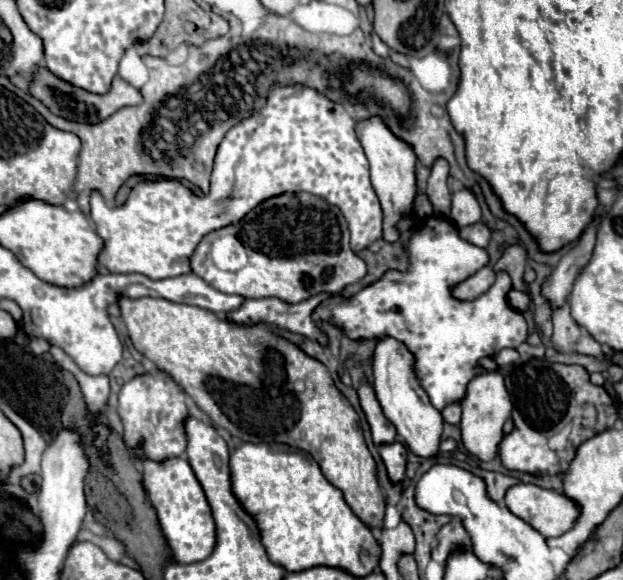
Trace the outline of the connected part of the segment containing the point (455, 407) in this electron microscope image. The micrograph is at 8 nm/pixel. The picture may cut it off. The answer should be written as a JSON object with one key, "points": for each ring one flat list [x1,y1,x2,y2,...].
{"points":[[456,402,456,404,446,406,446,408,442,410,442,416,444,416,444,420,446,420,448,424,458,426,458,422,460,422,460,404]]}

